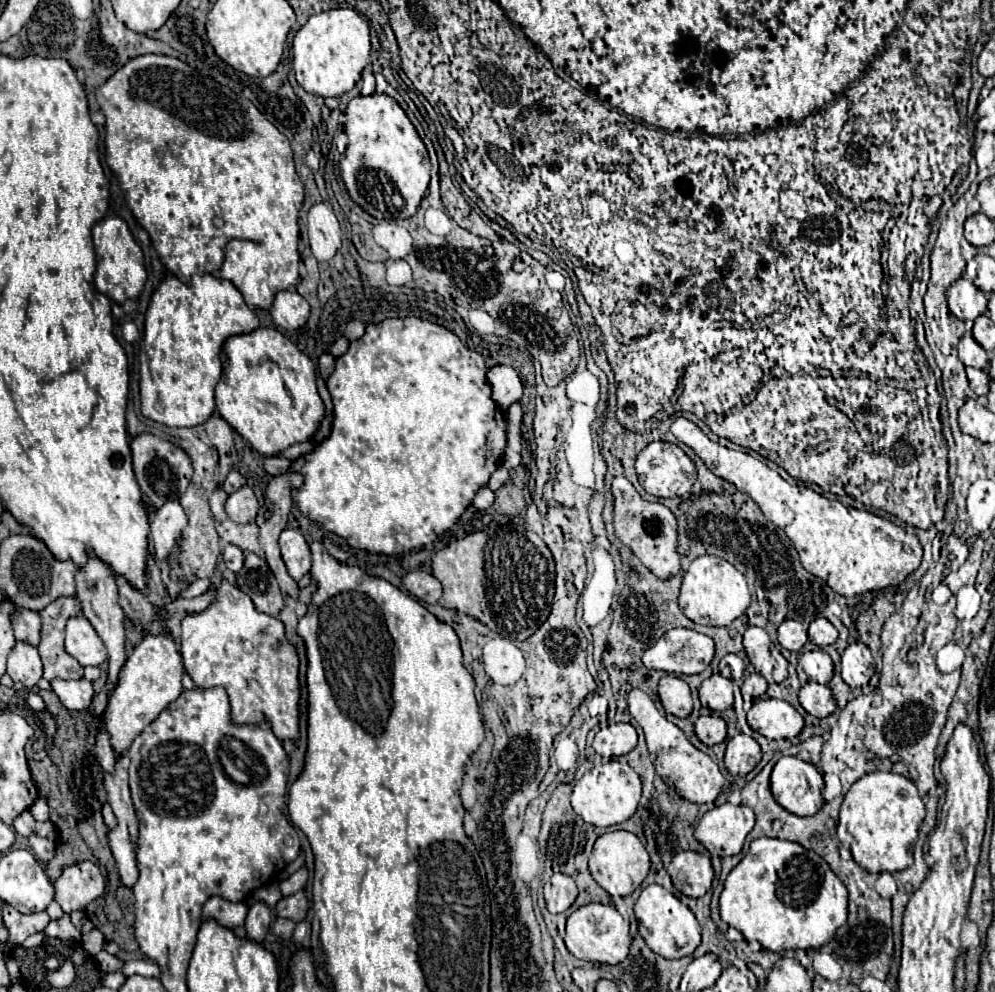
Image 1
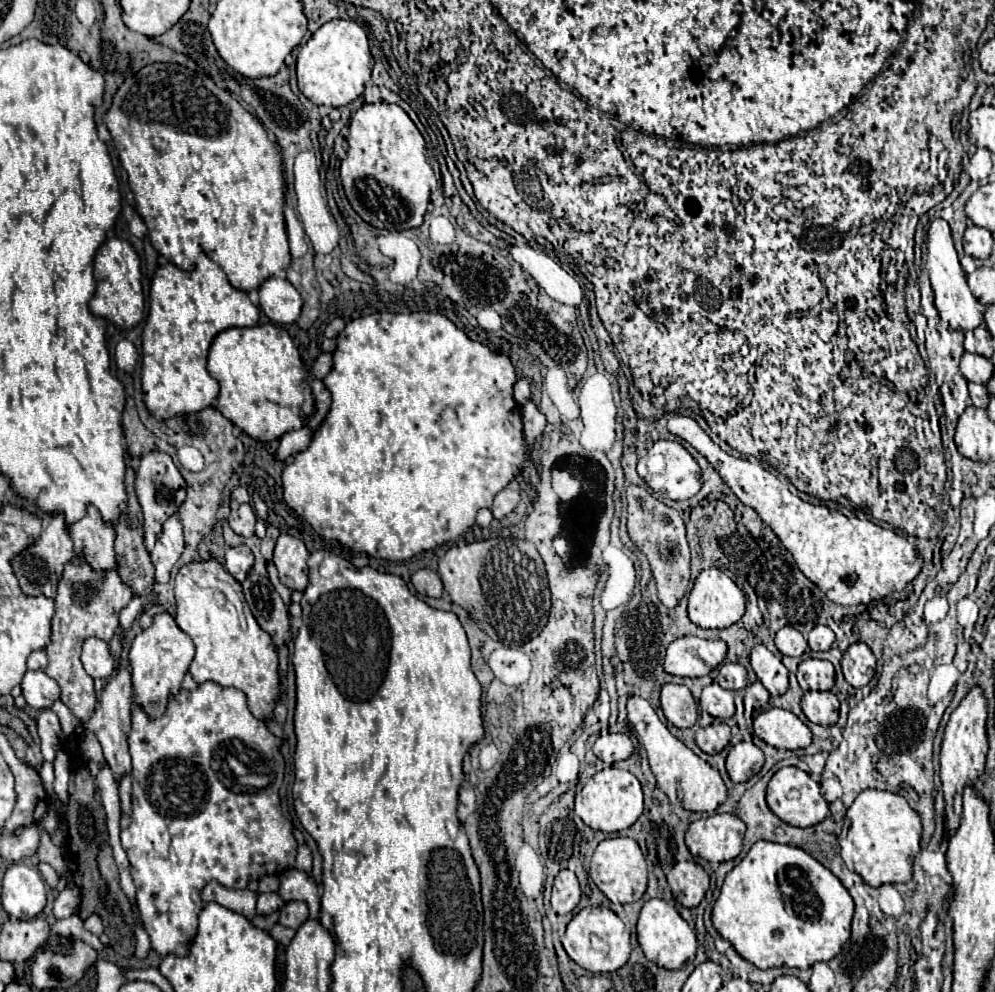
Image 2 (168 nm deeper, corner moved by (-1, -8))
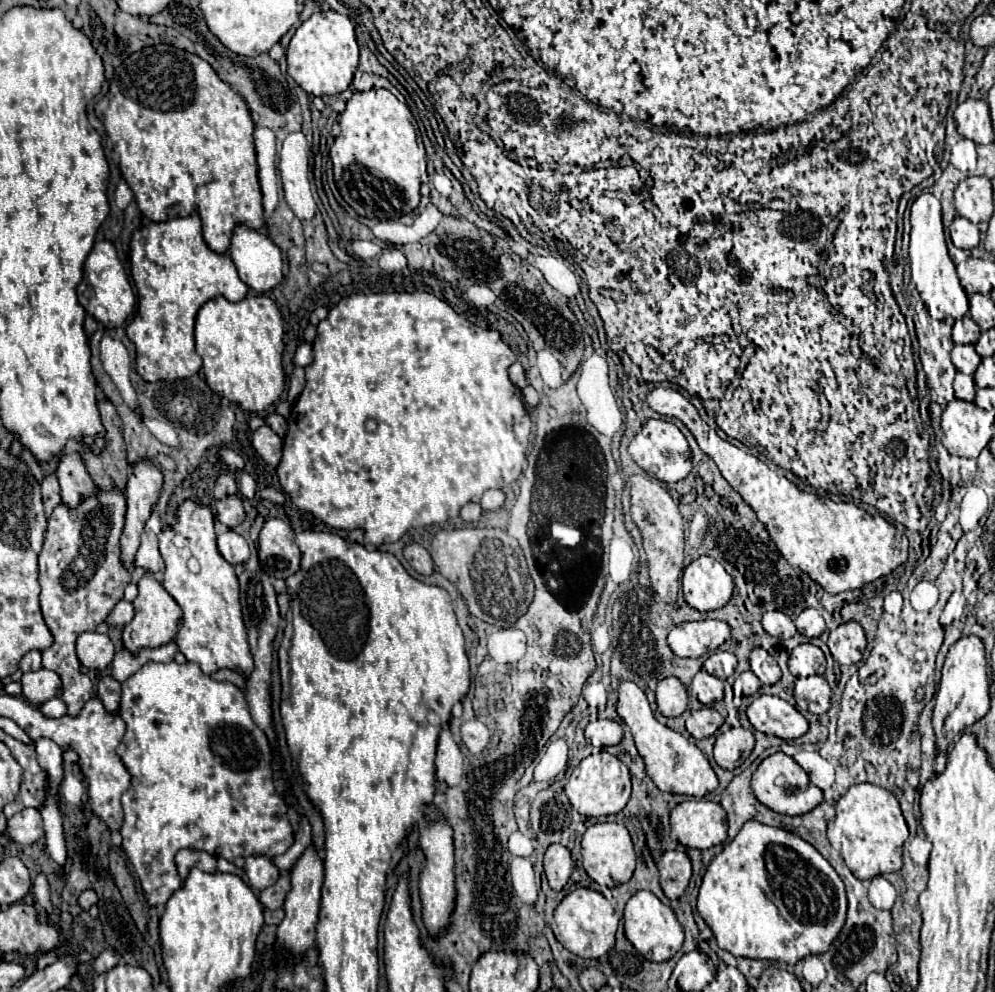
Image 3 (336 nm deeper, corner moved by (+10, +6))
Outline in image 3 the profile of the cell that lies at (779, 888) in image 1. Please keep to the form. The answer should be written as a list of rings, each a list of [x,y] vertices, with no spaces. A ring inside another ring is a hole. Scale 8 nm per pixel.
[[[747,820],[741,832],[707,866],[697,896],[697,912],[713,930],[717,946],[733,956],[795,964],[807,954],[823,954],[845,924],[847,896],[835,868],[803,838],[783,828]]]

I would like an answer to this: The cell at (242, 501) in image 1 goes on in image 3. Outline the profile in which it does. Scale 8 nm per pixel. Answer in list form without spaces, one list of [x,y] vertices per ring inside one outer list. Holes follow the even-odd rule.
[[[239,496],[217,500],[215,508],[217,508],[217,520],[227,528],[235,528],[245,520],[245,510]]]

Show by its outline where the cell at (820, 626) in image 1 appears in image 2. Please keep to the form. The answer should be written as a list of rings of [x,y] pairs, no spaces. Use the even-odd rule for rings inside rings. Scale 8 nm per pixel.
[[[814,626],[808,634],[808,646],[812,650],[830,650],[834,642],[834,632],[828,626]]]

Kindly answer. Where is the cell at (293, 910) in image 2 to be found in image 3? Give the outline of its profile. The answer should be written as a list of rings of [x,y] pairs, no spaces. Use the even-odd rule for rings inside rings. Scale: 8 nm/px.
[[[281,874],[279,880],[265,888],[261,894],[259,894],[259,900],[265,908],[271,908],[271,910],[277,910],[277,908],[283,908],[283,902],[285,902],[285,896],[289,892],[289,874]]]

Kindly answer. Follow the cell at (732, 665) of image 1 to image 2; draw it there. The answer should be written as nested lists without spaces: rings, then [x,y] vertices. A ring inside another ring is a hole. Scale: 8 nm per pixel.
[[[722,664],[716,682],[728,690],[742,690],[746,686],[746,668],[742,664]]]

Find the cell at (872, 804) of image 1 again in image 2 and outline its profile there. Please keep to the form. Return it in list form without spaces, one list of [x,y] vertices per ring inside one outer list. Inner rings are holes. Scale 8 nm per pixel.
[[[864,790],[856,796],[844,816],[848,840],[854,844],[854,872],[870,886],[908,882],[912,878],[912,862],[920,852],[922,818],[910,808],[904,796],[888,790]]]

